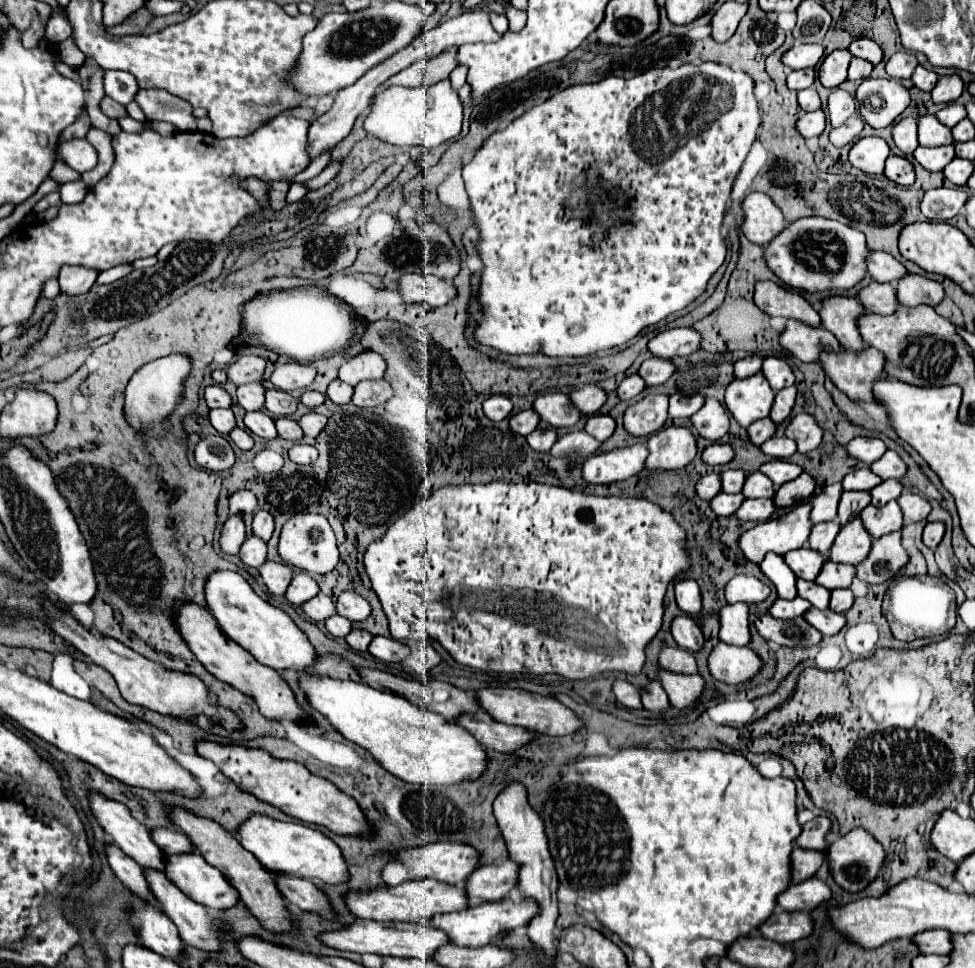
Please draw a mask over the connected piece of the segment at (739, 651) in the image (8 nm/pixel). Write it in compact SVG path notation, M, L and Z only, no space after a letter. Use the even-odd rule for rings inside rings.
M717 643L709 653L707 665L717 681L743 683L761 669L761 659L749 647Z

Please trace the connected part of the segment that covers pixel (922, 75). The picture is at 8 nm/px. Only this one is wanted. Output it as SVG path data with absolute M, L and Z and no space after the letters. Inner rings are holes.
M917 65L917 69L913 71L911 81L913 81L919 89L923 89L923 91L931 91L933 85L937 83L937 73L931 71L931 69L925 69L925 67L921 67L921 65Z

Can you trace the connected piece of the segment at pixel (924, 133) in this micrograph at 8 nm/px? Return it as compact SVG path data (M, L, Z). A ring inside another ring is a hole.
M935 115L919 117L917 127L919 127L919 143L923 147L937 147L937 145L953 143L951 129L945 127L943 123L939 123L939 119Z

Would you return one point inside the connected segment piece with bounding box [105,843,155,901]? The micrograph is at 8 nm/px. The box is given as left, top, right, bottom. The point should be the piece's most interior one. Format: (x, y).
(130, 873)

